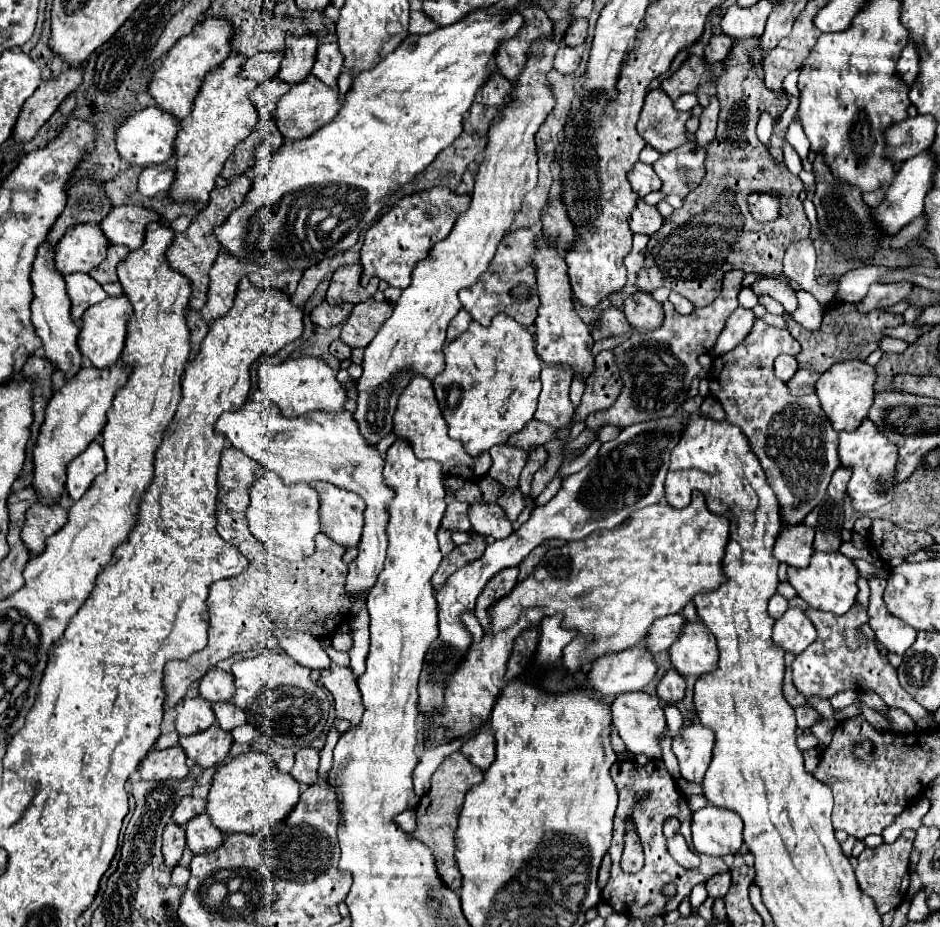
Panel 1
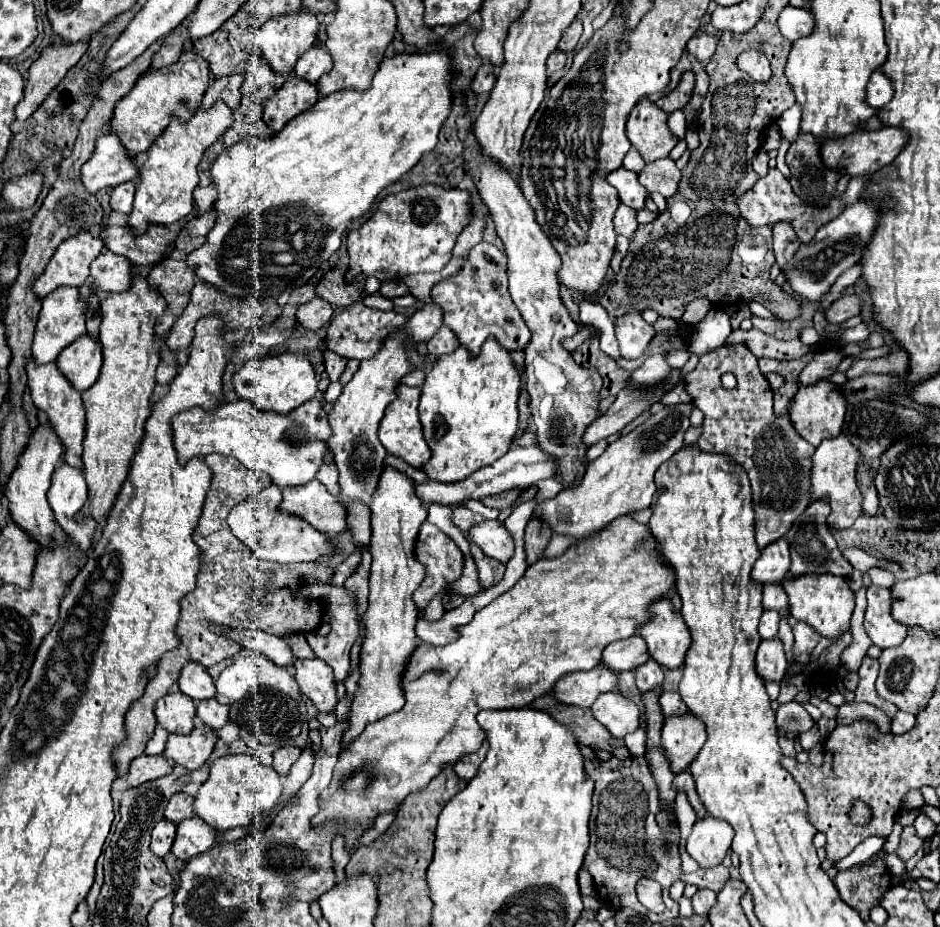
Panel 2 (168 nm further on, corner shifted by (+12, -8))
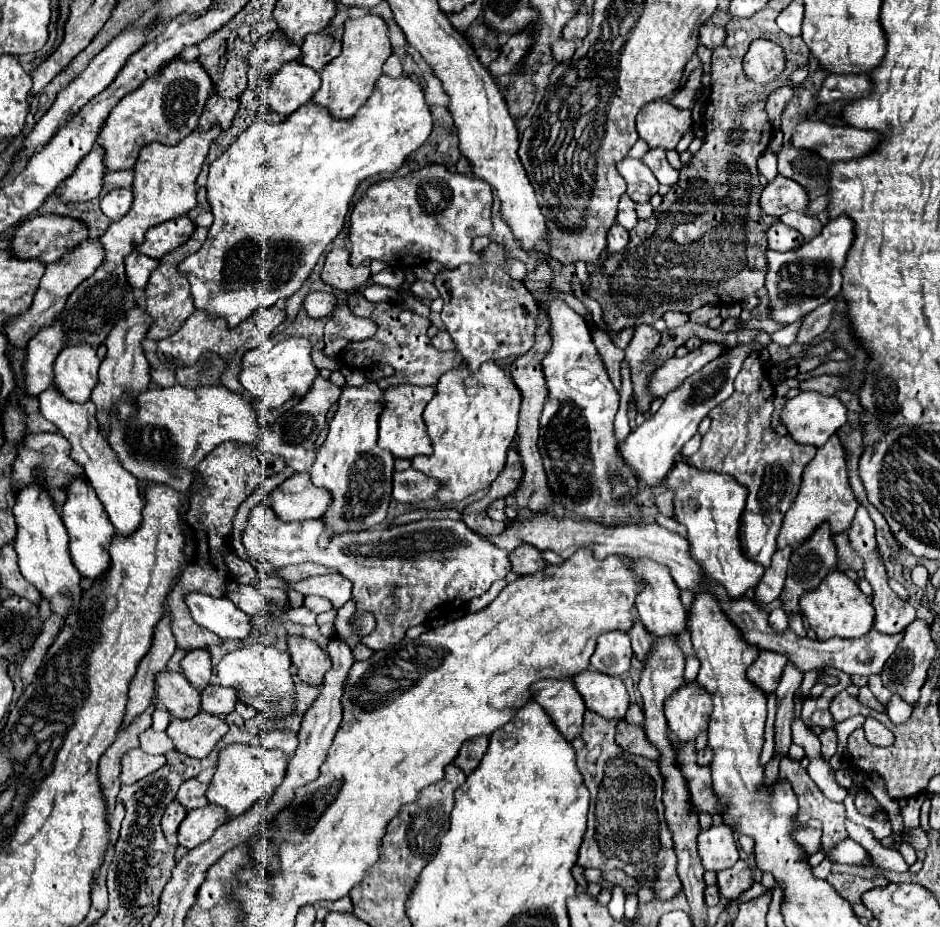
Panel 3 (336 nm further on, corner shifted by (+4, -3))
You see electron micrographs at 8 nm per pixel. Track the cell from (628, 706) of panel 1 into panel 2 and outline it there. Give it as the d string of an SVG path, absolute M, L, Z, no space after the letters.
M617 691L599 695L591 711L595 719L605 725L607 731L611 731L611 735L617 739L625 739L625 735L637 731L641 725L639 707Z

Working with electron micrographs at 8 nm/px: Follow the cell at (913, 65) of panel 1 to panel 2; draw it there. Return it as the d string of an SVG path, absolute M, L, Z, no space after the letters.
M877 69L871 75L871 81L867 85L867 103L875 105L875 107L883 107L893 99L893 81L887 73L883 73L881 69Z

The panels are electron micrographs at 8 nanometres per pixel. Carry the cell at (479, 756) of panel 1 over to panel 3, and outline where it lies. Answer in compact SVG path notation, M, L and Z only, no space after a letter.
M477 736L473 740L467 740L461 746L461 750L459 750L459 754L457 754L457 758L455 758L453 764L459 766L459 768L463 768L465 774L471 774L477 768L477 764L481 762L487 746L489 746L489 738L487 736Z

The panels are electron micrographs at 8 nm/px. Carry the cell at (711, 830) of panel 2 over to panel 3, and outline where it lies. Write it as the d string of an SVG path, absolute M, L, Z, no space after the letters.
M715 822L709 830L697 836L697 848L705 870L725 870L739 860L739 848L733 830L727 824Z

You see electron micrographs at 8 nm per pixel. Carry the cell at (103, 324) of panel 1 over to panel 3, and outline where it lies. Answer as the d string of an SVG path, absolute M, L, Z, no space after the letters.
M71 346L63 348L55 360L53 384L63 398L71 402L87 402L97 384L101 360L93 348Z

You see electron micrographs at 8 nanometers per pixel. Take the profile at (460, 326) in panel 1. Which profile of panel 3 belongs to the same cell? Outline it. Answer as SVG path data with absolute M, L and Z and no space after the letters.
M445 330L437 332L437 334L431 338L431 344L433 344L437 350L455 350L453 340L451 340L451 336L447 336Z

